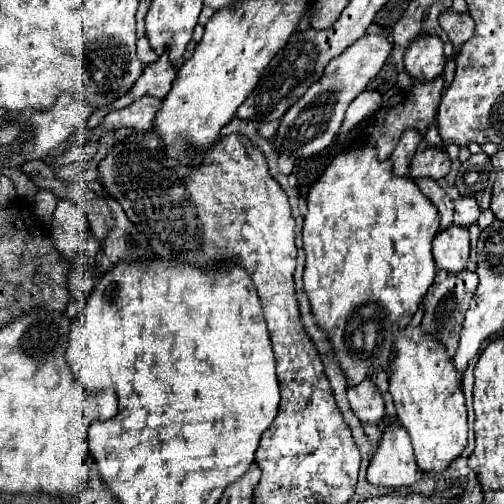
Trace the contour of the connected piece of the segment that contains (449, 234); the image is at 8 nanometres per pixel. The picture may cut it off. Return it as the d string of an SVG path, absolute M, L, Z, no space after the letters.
M450 224L446 230L440 230L432 242L434 246L434 260L436 260L436 266L442 268L442 270L448 270L448 272L460 272L466 268L466 262L468 262L468 256L470 256L470 234L468 234L468 228L466 226L456 226L456 224Z

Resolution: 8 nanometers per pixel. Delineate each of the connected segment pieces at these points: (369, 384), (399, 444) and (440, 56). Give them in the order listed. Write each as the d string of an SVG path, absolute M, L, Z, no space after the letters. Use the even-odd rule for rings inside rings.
M364 378L360 384L348 382L348 402L354 414L366 424L378 424L384 416L382 394L370 378Z
M390 424L368 464L368 482L374 486L410 486L418 480L418 466L404 426Z
M418 34L404 52L404 68L412 78L432 80L444 72L446 56L442 40L432 34Z

